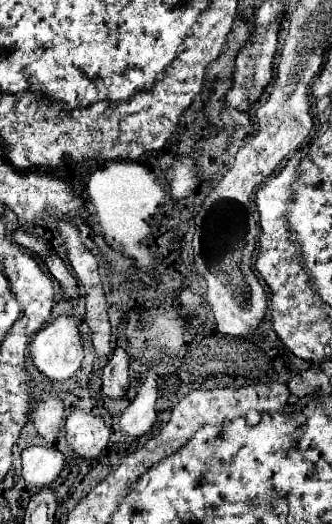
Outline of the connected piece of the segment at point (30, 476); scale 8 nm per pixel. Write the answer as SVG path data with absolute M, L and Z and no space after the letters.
M27 447L21 453L23 459L23 479L35 487L47 487L63 469L65 457L53 447Z

